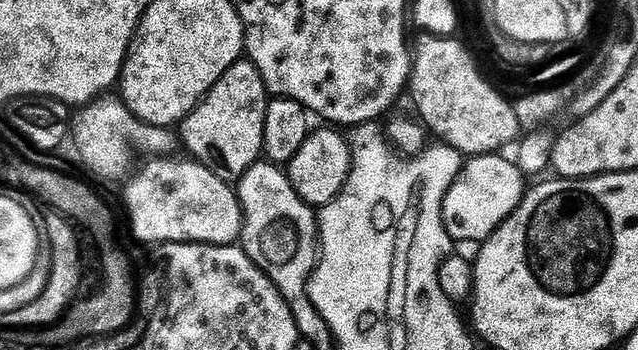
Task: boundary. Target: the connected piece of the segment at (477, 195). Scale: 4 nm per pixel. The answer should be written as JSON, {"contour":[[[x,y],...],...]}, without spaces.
{"contour":[[[496,153],[468,158],[455,183],[448,189],[444,199],[444,227],[454,242],[483,243],[521,205],[527,192],[526,178],[514,160],[503,156]]]}

